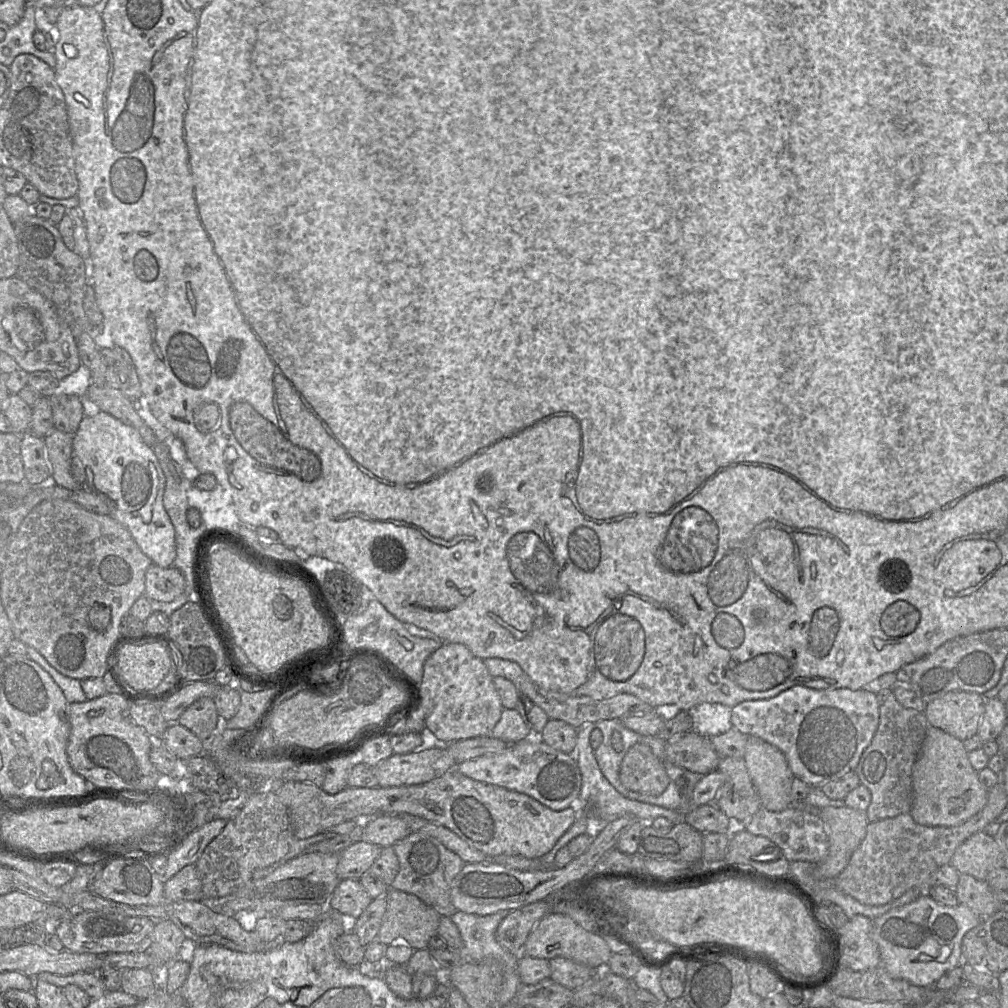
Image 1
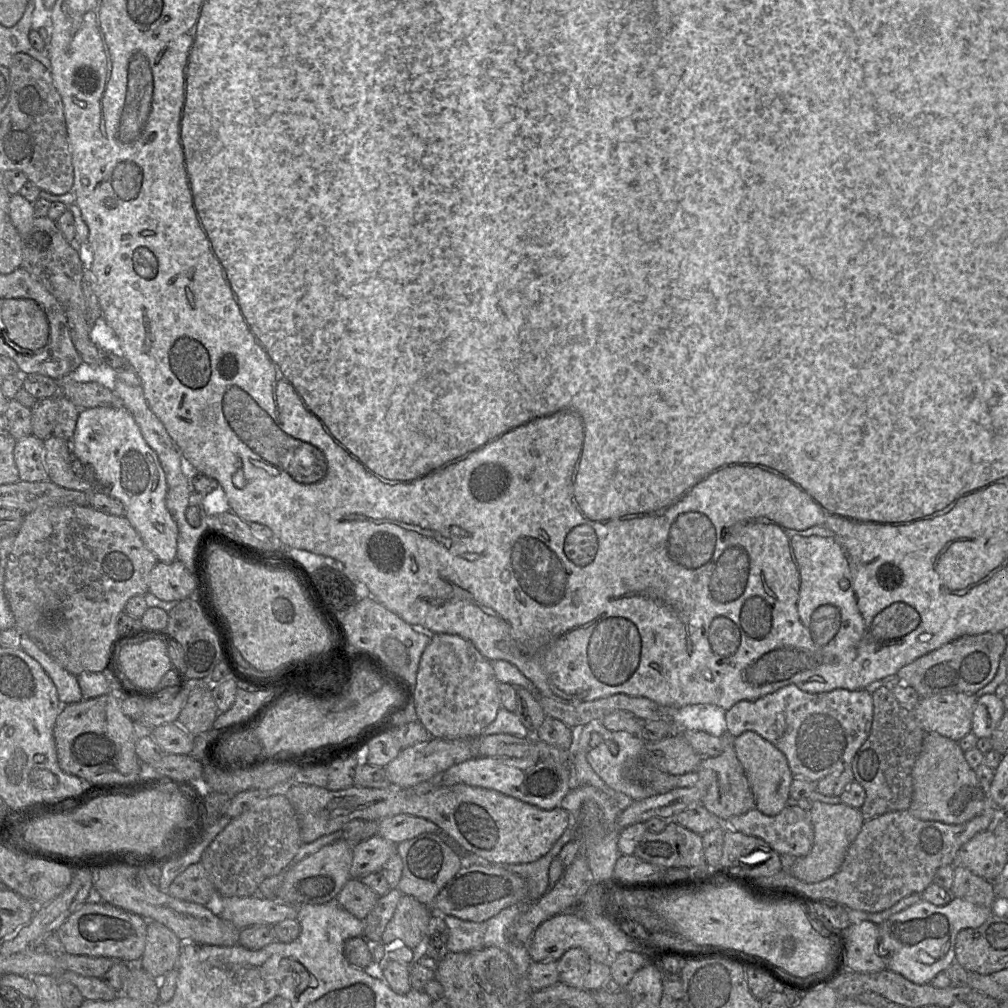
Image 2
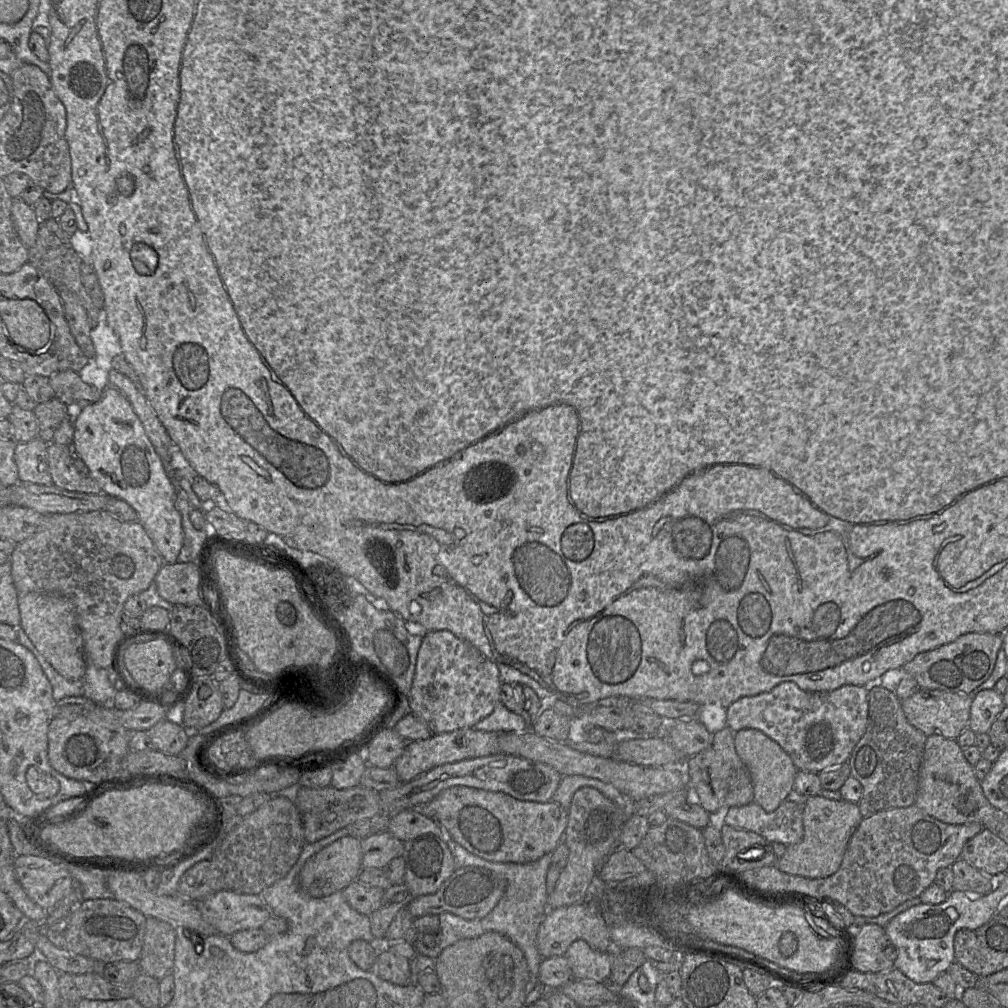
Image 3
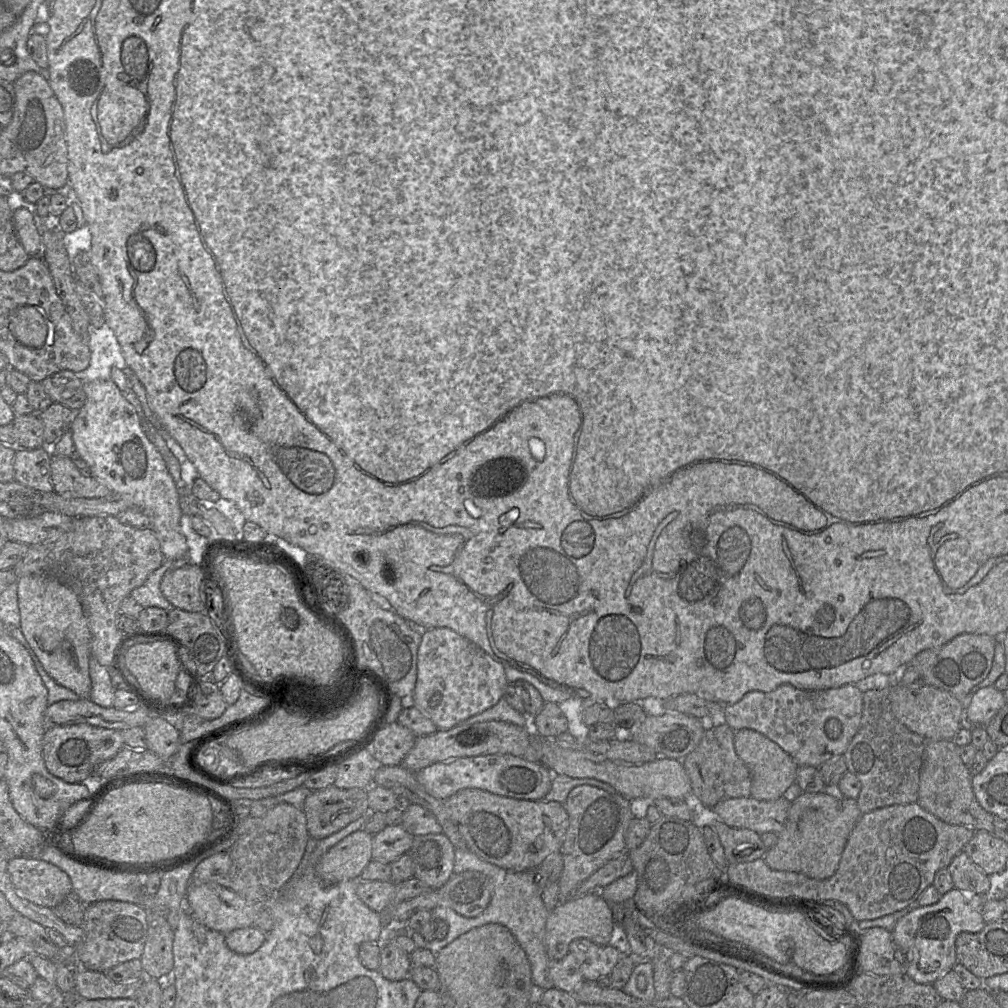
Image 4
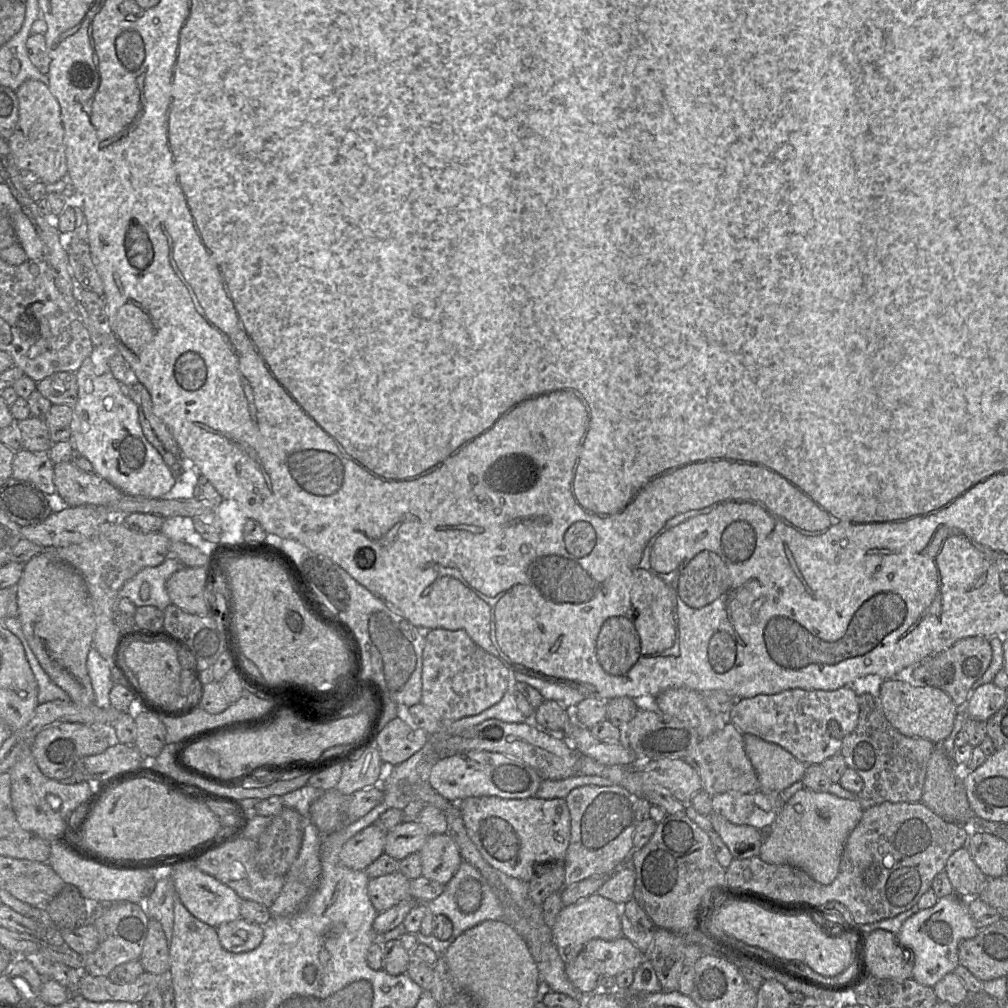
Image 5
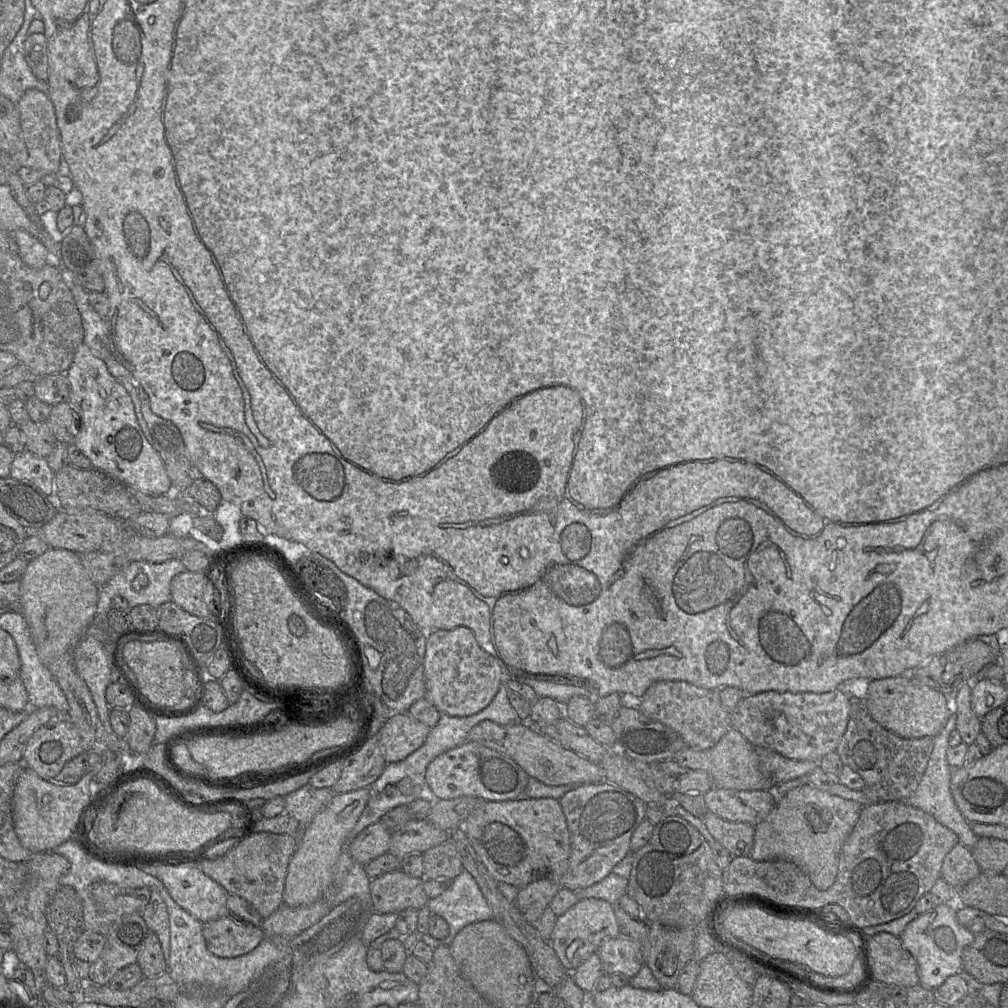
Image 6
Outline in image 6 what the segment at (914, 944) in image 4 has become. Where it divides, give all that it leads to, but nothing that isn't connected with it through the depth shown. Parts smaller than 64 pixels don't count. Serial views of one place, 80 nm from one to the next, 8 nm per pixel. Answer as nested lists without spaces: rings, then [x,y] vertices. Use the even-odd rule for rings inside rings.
[[[942,904],[920,914],[910,922],[900,936],[903,947],[915,958],[922,987],[935,990],[949,976],[962,969],[962,952],[974,941],[975,934],[963,927],[956,918],[956,906]]]

